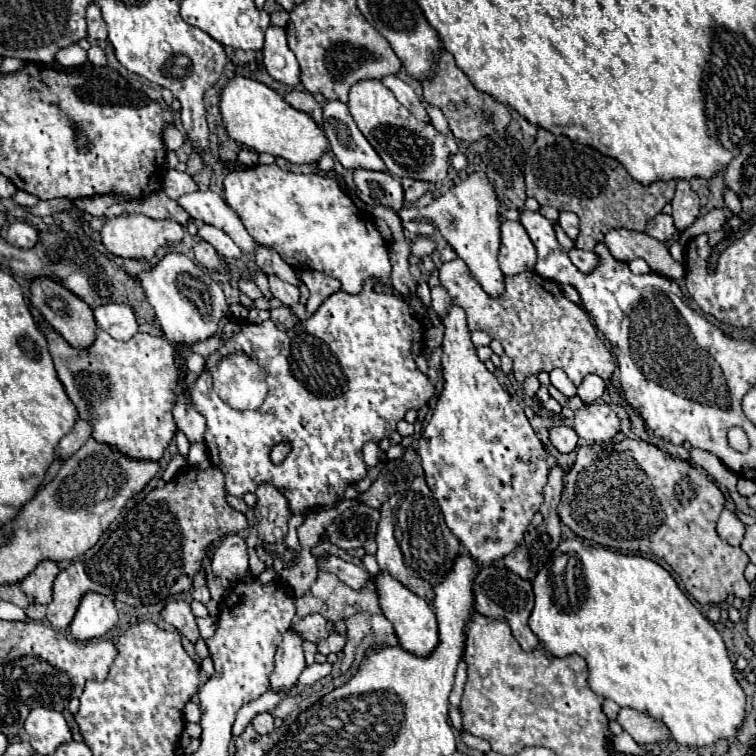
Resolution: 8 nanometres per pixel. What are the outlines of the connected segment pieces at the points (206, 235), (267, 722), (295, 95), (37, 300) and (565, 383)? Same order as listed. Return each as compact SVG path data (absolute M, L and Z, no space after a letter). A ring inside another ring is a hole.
M203 225L203 227L199 227L197 235L199 235L201 239L209 241L225 259L237 259L237 257L243 255L241 249L233 243L232 239L229 239L221 229L217 229L217 227L213 227L213 225Z
M259 713L259 715L255 715L253 721L251 721L251 725L253 725L253 729L255 729L259 735L267 735L267 733L271 733L271 731L275 729L273 717L271 717L269 713Z
M291 91L285 101L295 107L297 111L303 111L303 113L309 113L313 117L313 121L321 127L321 107L319 103L313 99L313 95L309 91Z
M37 277L37 281L31 281L29 287L29 301L33 307L41 311L41 315L47 319L47 323L59 331L73 347L89 347L95 339L95 319L93 311L85 301L81 301L77 295L69 293L61 283L49 281L49 277Z
M553 369L553 371L549 373L549 377L551 377L551 385L553 385L555 389L559 389L565 397L575 397L575 395L577 395L577 387L569 381L569 377L567 377L561 369Z

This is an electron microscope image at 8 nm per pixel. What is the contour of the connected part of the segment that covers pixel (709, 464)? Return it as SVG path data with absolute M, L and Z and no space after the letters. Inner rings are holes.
M689 449L689 453L691 453L691 461L693 461L695 465L703 467L717 483L721 483L721 485L729 491L729 495L731 495L731 499L733 499L733 503L735 503L735 507L739 511L743 511L745 514L751 512L751 509L745 505L745 501L739 497L739 493L737 493L737 489L735 489L737 477L735 477L735 473L733 473L731 469L727 469L715 455L711 455L711 453L707 453L707 451Z

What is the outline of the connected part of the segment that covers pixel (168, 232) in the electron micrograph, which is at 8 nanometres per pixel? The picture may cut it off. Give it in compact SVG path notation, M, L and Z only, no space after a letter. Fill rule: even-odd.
M145 215L115 217L115 219L109 219L101 229L101 241L109 253L123 257L123 259L145 259L145 261L155 257L157 249L161 249L161 247L181 243L183 235L185 235L185 229L179 223L175 223L175 221L153 221Z

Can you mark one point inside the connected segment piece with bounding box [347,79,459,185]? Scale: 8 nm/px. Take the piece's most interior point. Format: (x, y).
(409, 148)

